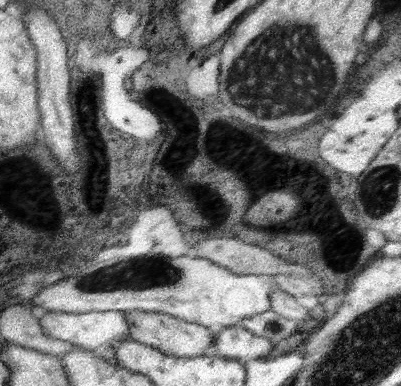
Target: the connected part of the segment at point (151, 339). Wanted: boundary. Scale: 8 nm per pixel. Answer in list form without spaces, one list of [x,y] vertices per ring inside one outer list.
[[[125,311],[129,337],[139,343],[151,345],[161,349],[171,357],[203,357],[213,343],[215,334],[210,328],[196,323],[189,323],[183,319],[176,319],[167,313],[153,313],[153,311]]]

